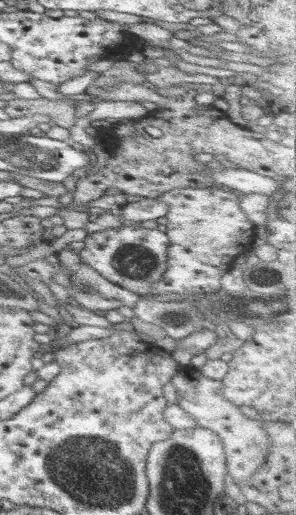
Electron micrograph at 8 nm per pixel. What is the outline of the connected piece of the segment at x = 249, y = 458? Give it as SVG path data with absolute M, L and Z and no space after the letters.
M183 366L180 372L176 372L170 381L176 390L176 403L195 423L196 426L212 430L220 439L223 447L228 482L242 482L266 459L266 453L270 451L270 441L266 437L266 431L262 431L261 423L246 419L234 404L226 401L221 392L221 381L204 377L192 366Z

